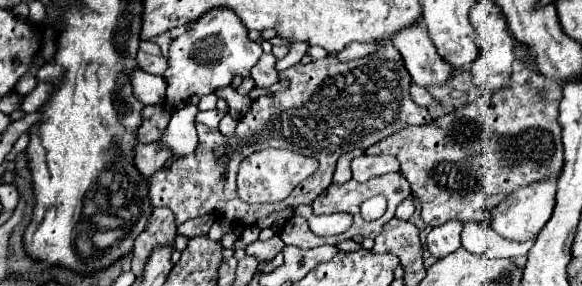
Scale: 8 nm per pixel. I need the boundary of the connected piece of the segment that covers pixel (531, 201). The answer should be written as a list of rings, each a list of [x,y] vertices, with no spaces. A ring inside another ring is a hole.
[[[540,181],[536,185],[528,185],[524,189],[518,189],[516,193],[508,195],[498,207],[492,209],[492,227],[498,235],[504,239],[524,243],[528,239],[536,239],[540,229],[546,225],[548,217],[552,215],[552,205],[556,193],[556,181]]]

